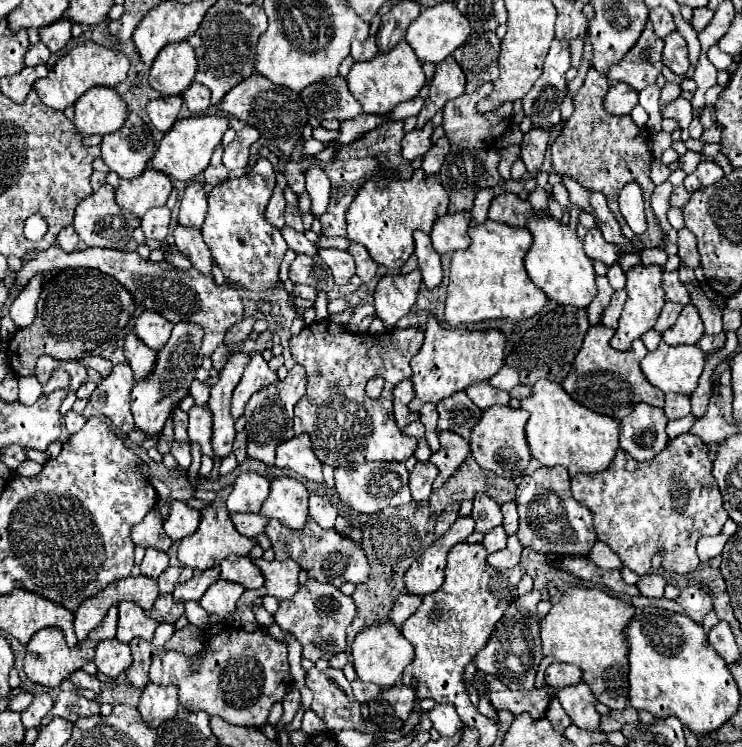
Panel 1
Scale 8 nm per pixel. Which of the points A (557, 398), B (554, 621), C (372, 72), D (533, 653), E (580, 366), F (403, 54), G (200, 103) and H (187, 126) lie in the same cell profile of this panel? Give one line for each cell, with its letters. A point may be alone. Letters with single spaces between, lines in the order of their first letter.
A
B
C F
D
E
G
H

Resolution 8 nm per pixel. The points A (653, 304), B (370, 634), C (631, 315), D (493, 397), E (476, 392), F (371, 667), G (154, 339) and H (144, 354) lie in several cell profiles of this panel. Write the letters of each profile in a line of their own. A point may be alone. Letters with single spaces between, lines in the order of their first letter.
A C
B F
D E
G
H

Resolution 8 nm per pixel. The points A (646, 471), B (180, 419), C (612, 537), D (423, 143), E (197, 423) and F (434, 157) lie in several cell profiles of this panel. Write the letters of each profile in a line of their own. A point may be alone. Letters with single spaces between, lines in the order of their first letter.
A C
B
D
E
F

